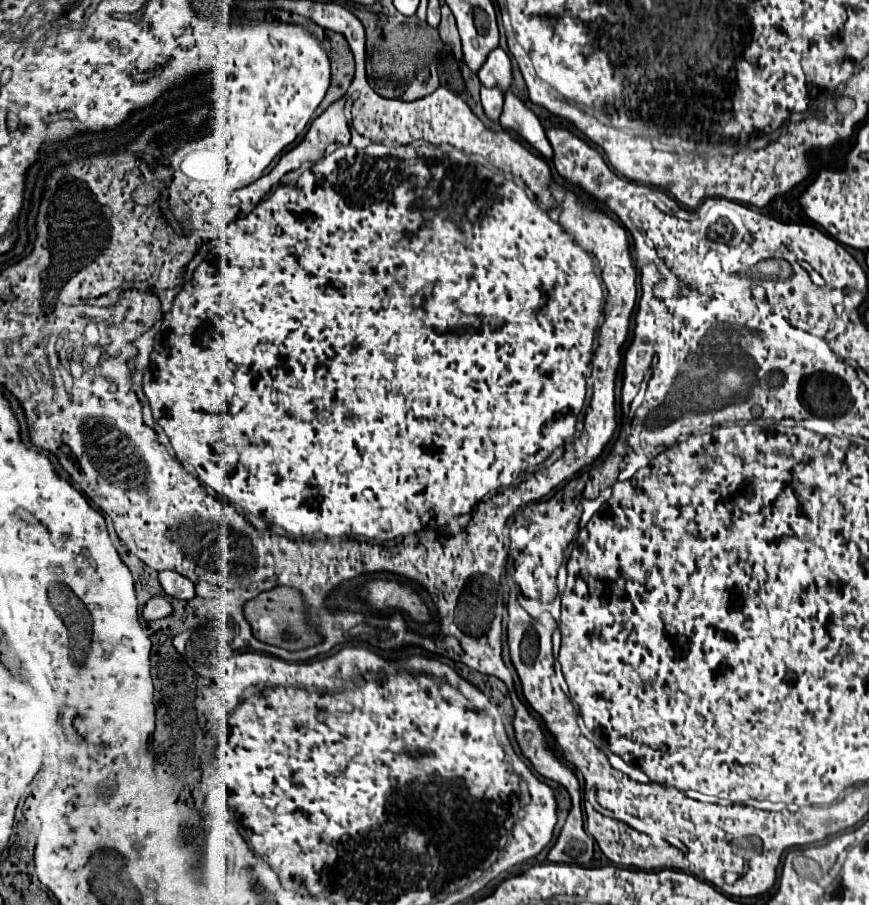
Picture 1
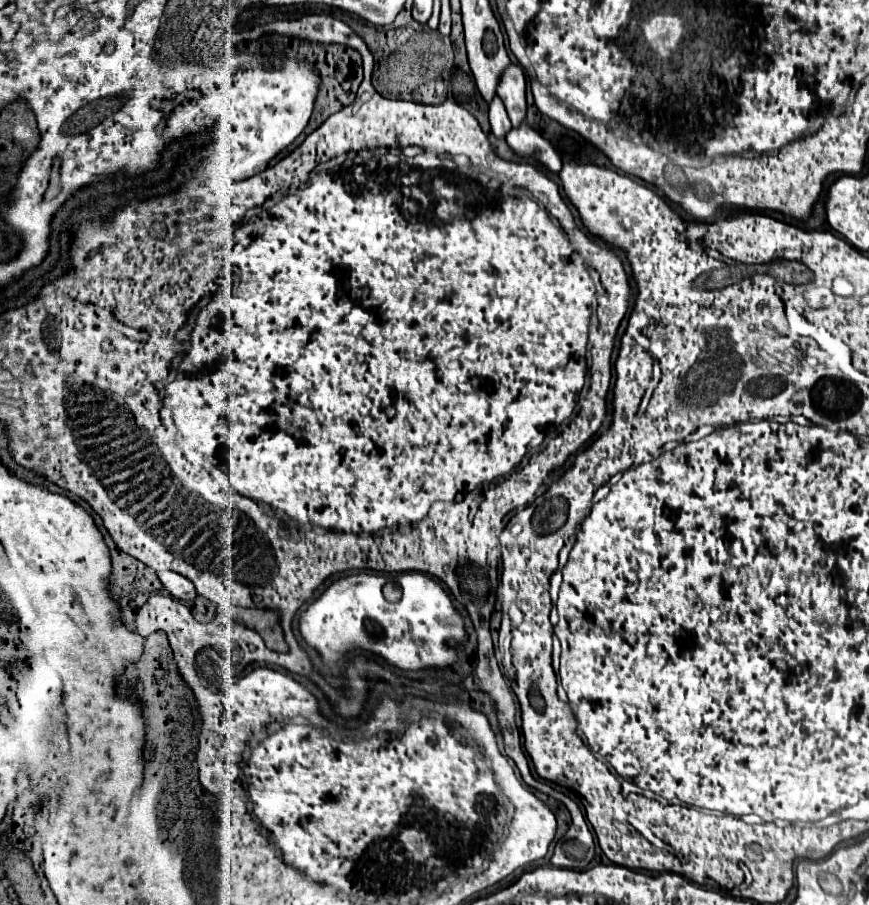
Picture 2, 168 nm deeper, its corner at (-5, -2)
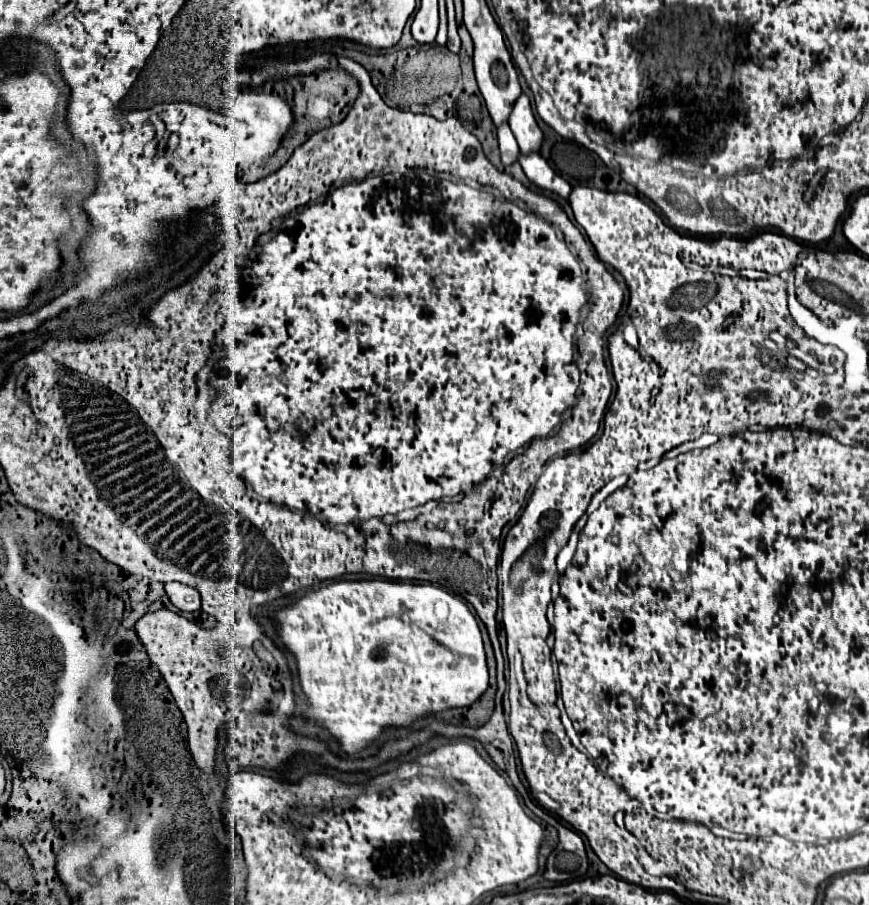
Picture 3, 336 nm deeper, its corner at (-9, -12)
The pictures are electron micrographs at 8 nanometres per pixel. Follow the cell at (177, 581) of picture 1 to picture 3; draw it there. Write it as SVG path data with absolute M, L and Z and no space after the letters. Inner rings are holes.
M166 583L166 595L170 603L180 611L200 609L200 593L194 587L188 587L182 583Z

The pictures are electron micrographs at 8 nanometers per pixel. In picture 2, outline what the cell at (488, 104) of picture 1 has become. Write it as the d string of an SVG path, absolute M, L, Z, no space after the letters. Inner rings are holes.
M494 95L494 99L490 101L490 125L496 137L504 137L512 129L512 123L506 115L506 107L502 107L502 99L498 99L498 95Z

